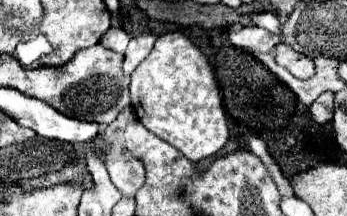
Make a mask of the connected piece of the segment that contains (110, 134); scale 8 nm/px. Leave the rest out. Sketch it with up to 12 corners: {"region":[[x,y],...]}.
{"region":[[128,115],[106,127],[106,167],[124,197],[144,185],[144,165],[124,147]]}

